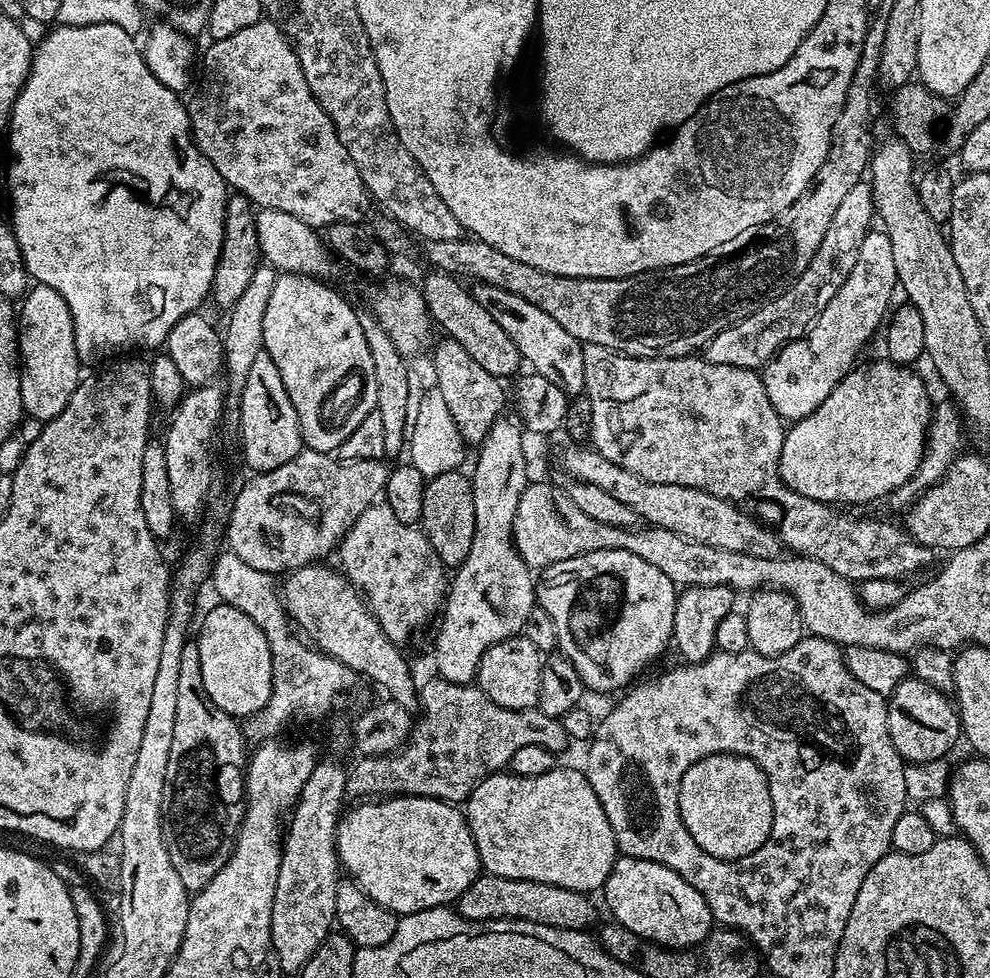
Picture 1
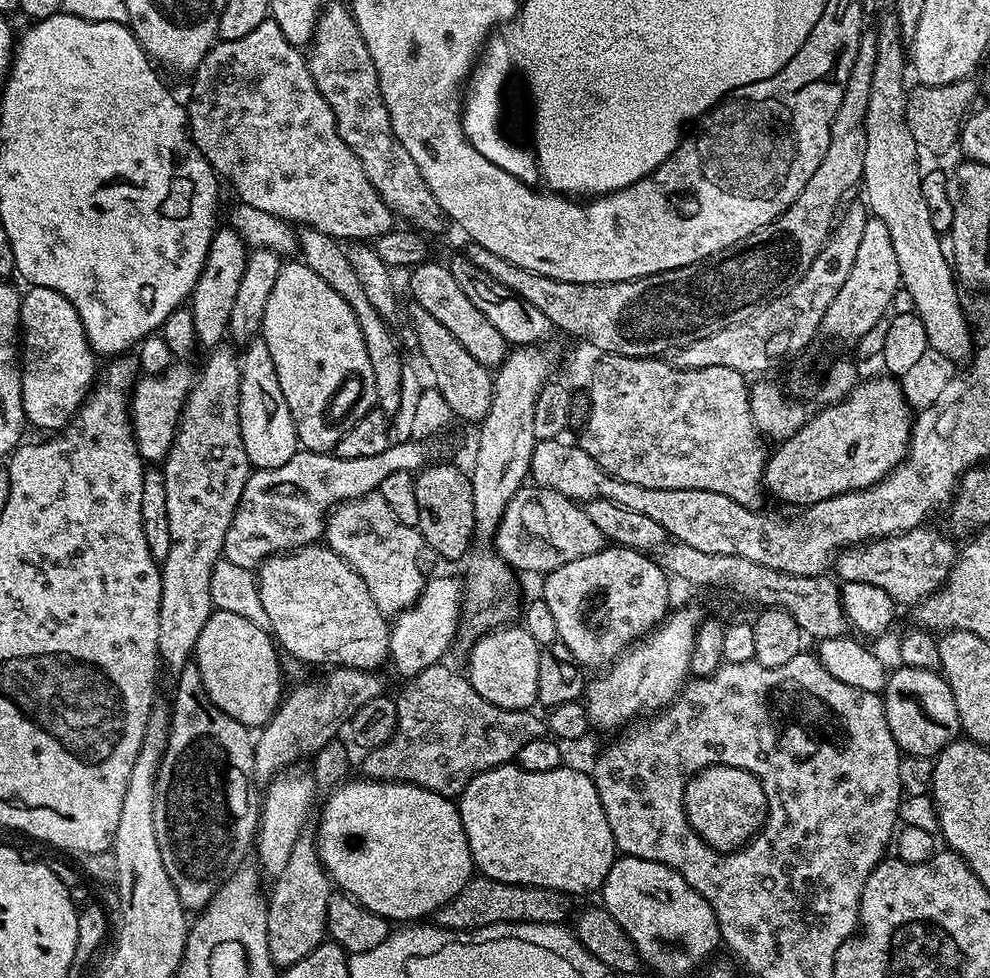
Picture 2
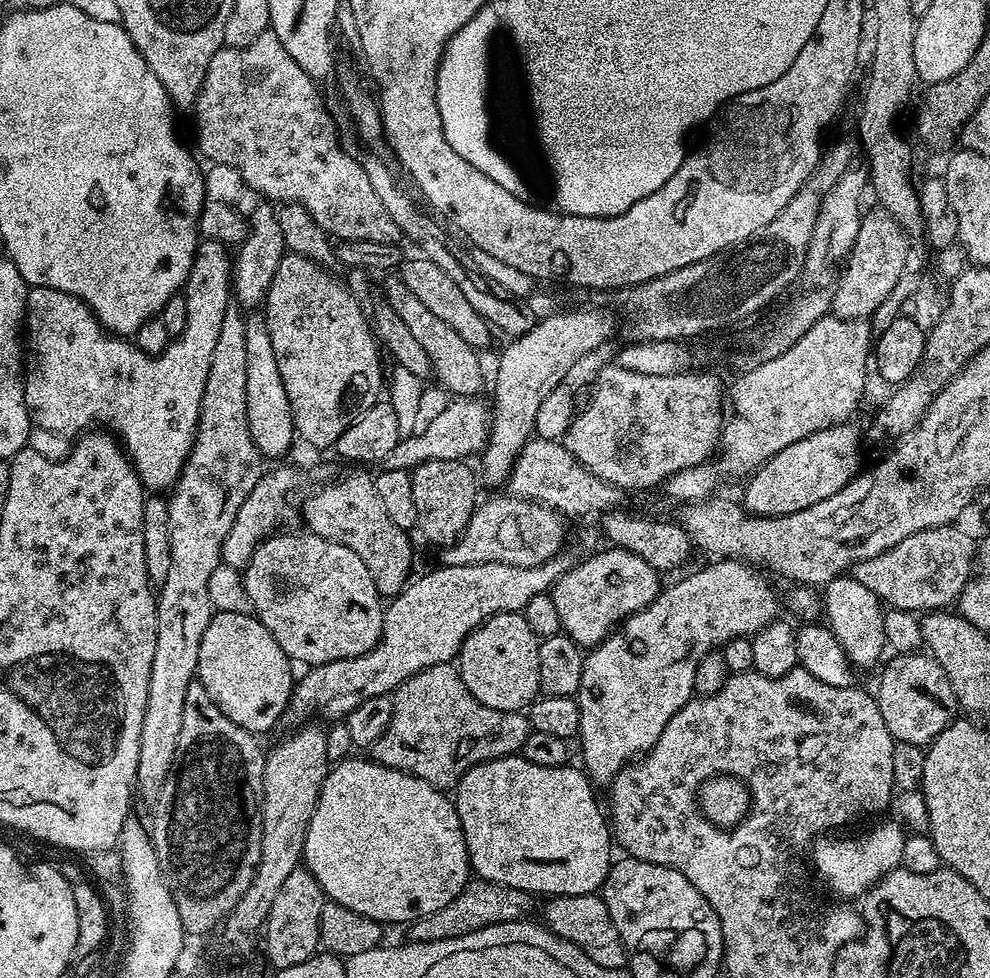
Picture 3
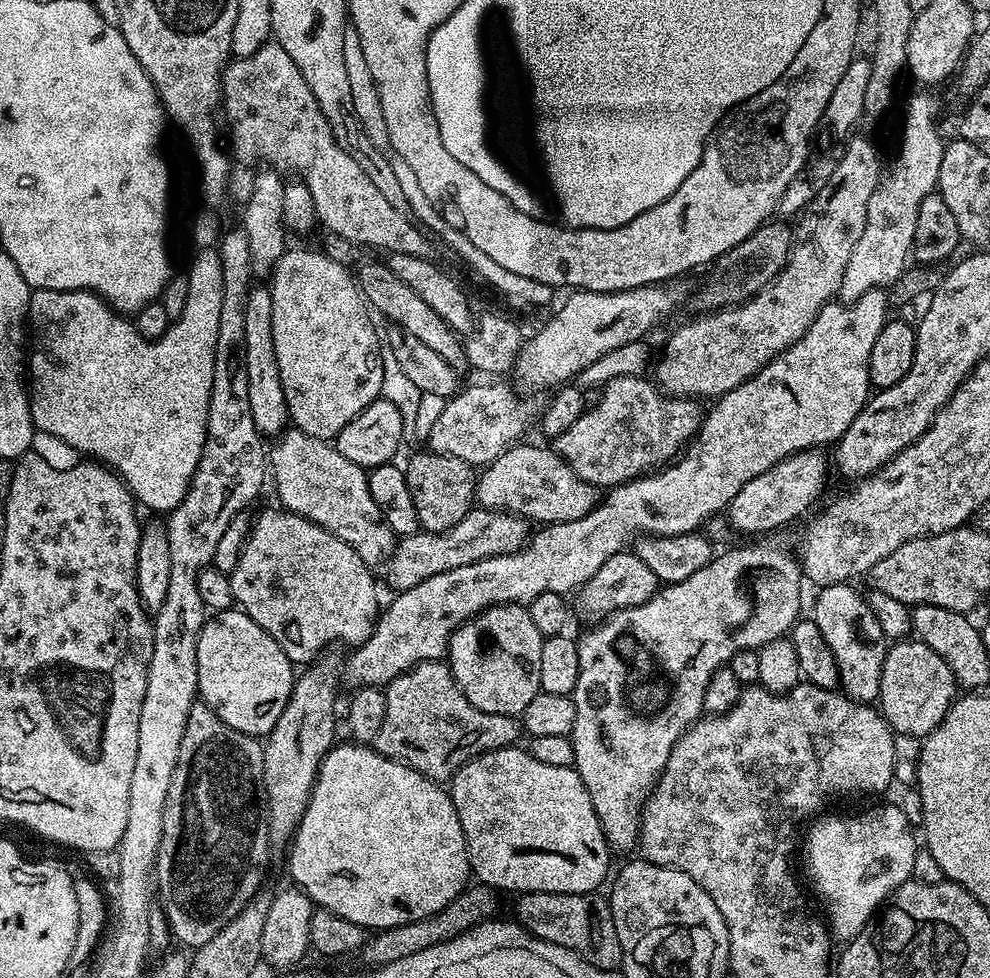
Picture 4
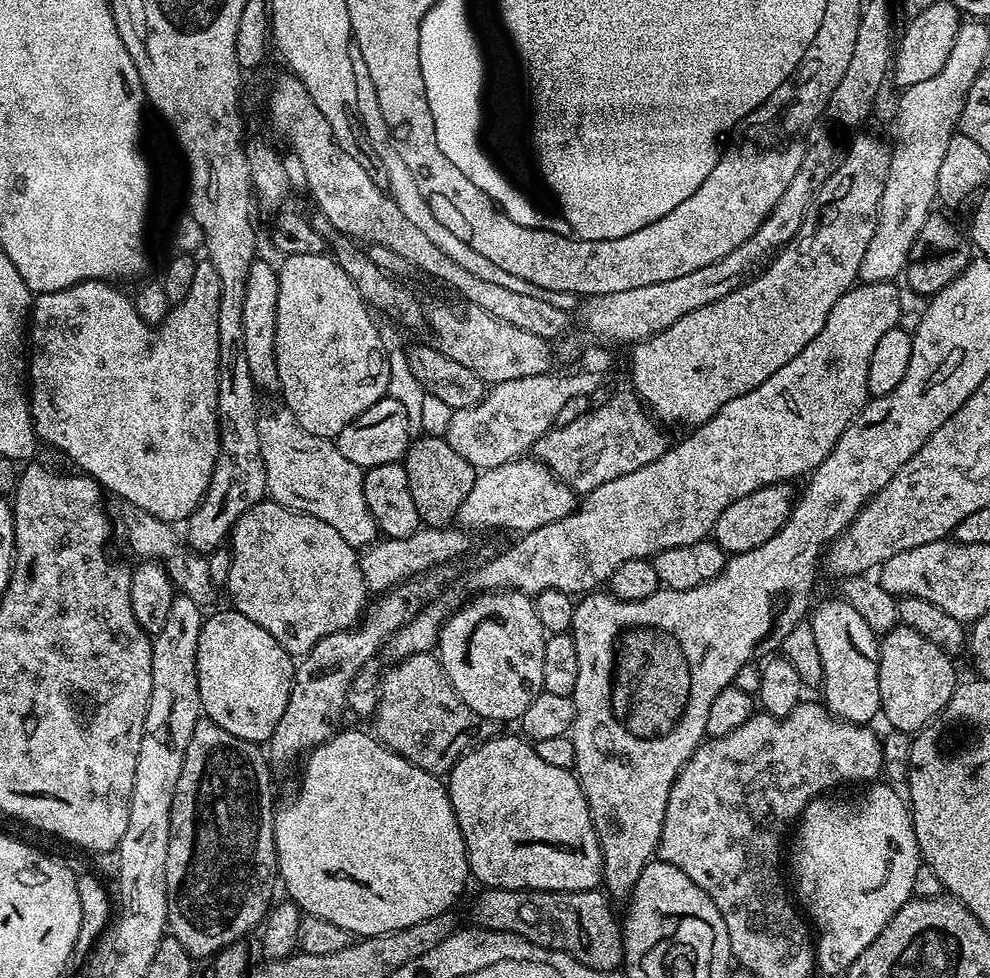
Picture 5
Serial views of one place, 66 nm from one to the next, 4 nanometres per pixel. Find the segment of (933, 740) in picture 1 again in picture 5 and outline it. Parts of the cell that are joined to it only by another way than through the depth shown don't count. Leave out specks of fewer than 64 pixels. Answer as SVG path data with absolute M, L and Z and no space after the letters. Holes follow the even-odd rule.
M897 626L883 633L878 666L880 711L895 731L919 732L950 702L958 683L952 660L943 648L934 646L930 638L922 638L913 628Z

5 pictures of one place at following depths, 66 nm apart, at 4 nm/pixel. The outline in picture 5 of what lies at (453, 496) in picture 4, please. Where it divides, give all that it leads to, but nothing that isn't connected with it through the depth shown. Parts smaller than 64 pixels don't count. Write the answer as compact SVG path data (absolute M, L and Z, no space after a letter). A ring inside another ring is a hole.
M421 435L413 439L404 453L403 466L410 482L410 495L414 497L414 506L420 515L421 525L429 528L442 528L456 520L470 486L474 486L478 472L458 450L448 444L444 436Z

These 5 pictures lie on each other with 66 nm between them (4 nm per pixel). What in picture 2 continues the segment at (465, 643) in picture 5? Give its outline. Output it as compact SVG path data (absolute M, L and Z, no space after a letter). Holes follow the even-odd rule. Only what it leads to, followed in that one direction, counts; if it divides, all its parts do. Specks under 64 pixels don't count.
M522 626L492 629L467 649L466 675L470 686L474 686L474 690L486 698L486 702L499 708L531 709L537 703L540 649L541 645L536 644Z

